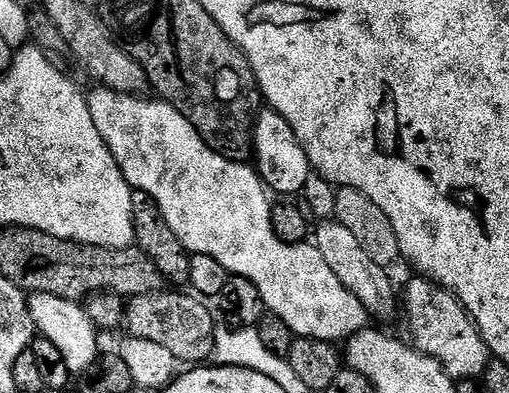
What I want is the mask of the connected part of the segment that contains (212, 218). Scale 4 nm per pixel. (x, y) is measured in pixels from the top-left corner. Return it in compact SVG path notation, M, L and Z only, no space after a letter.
M96 85L94 89L95 91L90 91L87 94L89 112L93 116L93 124L97 124L97 132L101 132L109 152L113 152L113 160L117 160L117 164L121 168L125 180L131 185L132 190L149 192L149 196L153 196L157 208L161 208L165 220L169 220L169 228L173 228L173 232L177 232L177 240L181 240L181 244L188 252L191 254L213 256L213 260L217 260L217 264L221 264L226 268L228 275L244 278L253 284L257 284L257 292L261 292L261 300L266 304L268 311L275 314L281 320L285 320L285 324L289 324L291 331L300 338L316 338L317 340L343 344L357 332L368 329L369 315L366 308L361 304L361 300L357 300L357 296L353 296L353 292L349 292L349 288L345 288L345 284L341 284L341 280L337 280L337 276L333 276L333 272L329 269L329 264L325 264L325 260L321 260L321 252L317 252L315 245L300 244L289 246L279 240L274 234L273 224L271 223L273 202L269 197L267 187L259 179L259 172L255 169L254 165L248 164L243 160L227 158L224 154L214 150L199 135L197 128L193 128L193 124L189 124L189 120L185 120L185 116L181 116L181 112L177 112L177 108L173 108L158 97L122 94L116 90L110 90L108 86L101 85Z

